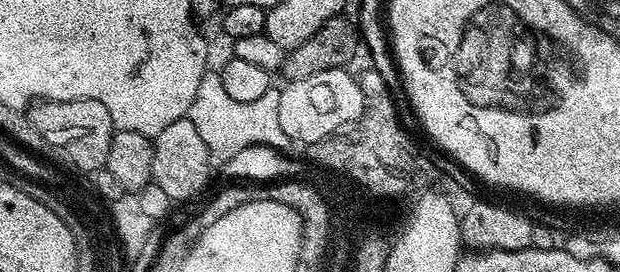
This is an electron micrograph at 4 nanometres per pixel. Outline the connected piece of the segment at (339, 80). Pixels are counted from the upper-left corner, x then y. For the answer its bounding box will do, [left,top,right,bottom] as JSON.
[279,67,367,145]

